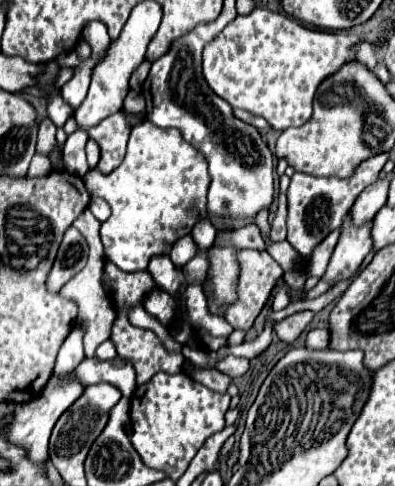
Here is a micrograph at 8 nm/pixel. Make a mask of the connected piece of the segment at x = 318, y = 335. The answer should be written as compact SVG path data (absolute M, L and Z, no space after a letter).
M312 329L306 337L306 347L308 349L326 349L330 345L330 329Z

